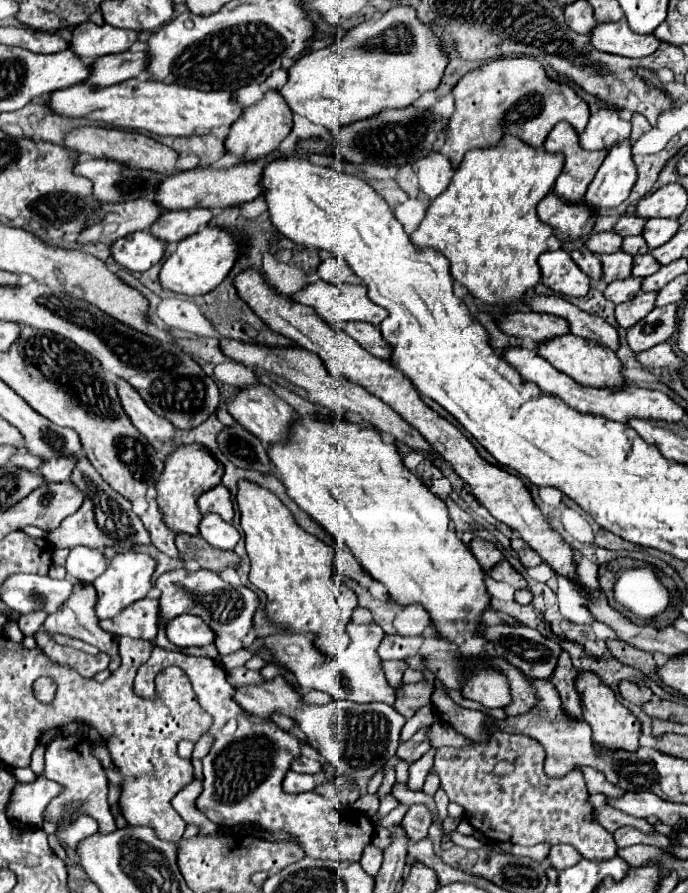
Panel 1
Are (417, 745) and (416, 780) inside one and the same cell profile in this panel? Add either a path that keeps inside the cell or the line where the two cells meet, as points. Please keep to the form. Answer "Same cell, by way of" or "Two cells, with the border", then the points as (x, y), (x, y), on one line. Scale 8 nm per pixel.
Two cells, with the border (409, 765), (412, 765), (417, 760), (420, 760), (420, 758), (422, 758), (422, 756), (431, 748)

